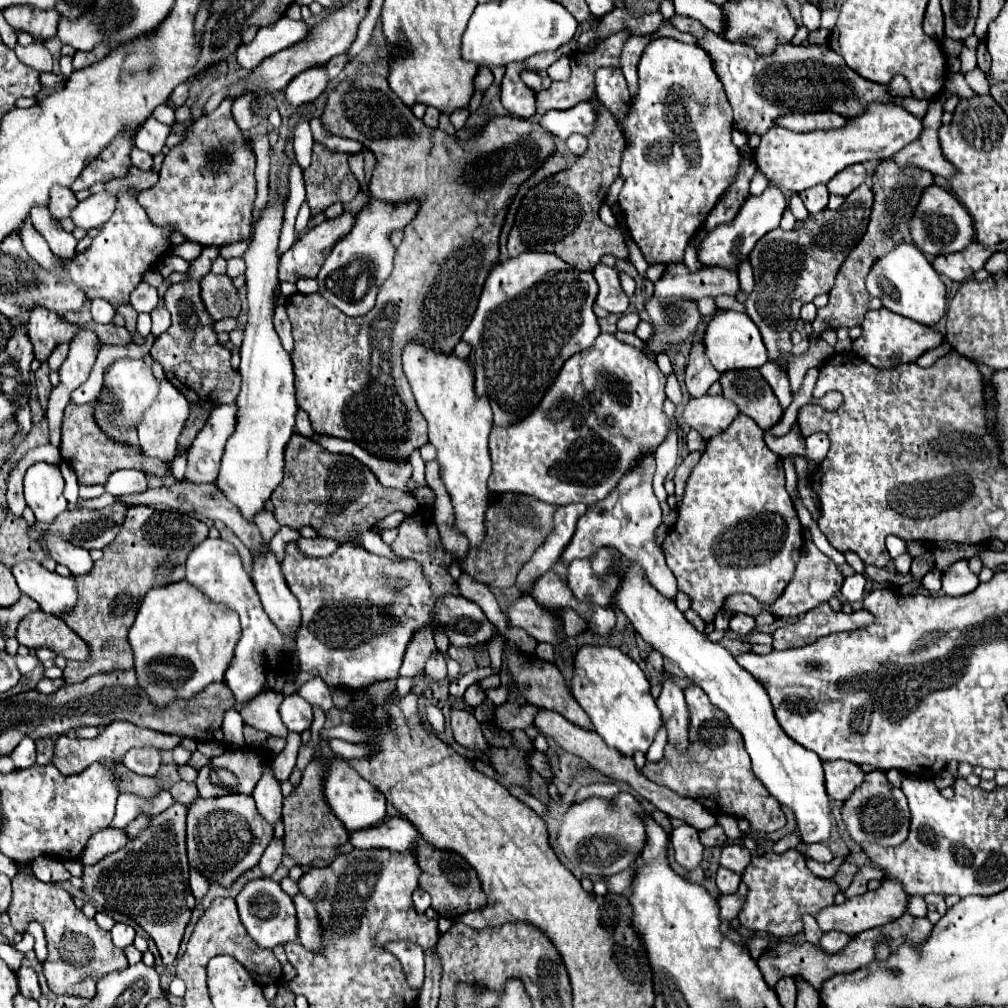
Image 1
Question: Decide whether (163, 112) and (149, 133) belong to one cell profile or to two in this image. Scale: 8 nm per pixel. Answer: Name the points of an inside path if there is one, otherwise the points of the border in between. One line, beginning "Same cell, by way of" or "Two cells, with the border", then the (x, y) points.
Two cells, with the border (152, 115), (154, 118), (156, 118), (156, 120), (159, 120), (160, 122), (163, 122), (164, 124), (171, 126)

